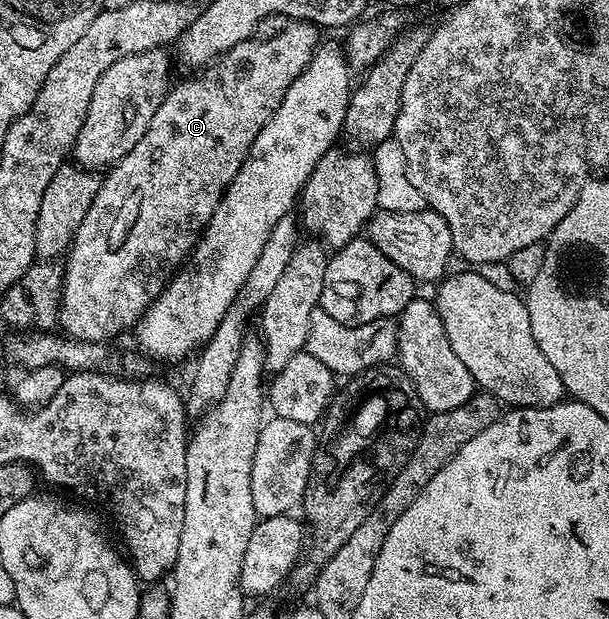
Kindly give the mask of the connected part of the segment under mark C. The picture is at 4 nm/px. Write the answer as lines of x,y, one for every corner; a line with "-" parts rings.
290,22
282,32
275,34
275,38
270,40
250,38
239,42
239,46
231,46
231,50
227,50
217,57
209,67
200,69
194,75
197,76
194,80
185,80
182,84
174,83
170,87
165,101
161,103
159,110
155,110
155,118
151,118
151,126
147,130
147,134
143,134
143,138
139,138
139,142
135,142
135,146
131,146
127,155
108,169
109,177
106,175
102,179
99,194
95,194
95,202
91,202
91,210
87,210
87,218
83,218
83,226
79,226
67,253
69,261
65,260
63,264
65,281
61,291
61,309
57,315
60,331
66,337
90,342
109,342
112,336
117,336
120,332
127,331
128,328
130,331
140,320
141,315
152,306
153,301
165,289
165,285
172,280
174,272
181,267
183,261
193,251
193,247
201,238
201,233
211,222
223,194
229,189
229,184
235,178
235,174
239,174
255,138
259,138
259,130
263,130
263,126
269,121
271,114
275,114
275,110
279,110
291,82
295,82
295,78
299,78
299,74
303,74
303,70
311,62
311,58
317,53
319,47
317,35
319,35
319,29
316,24

